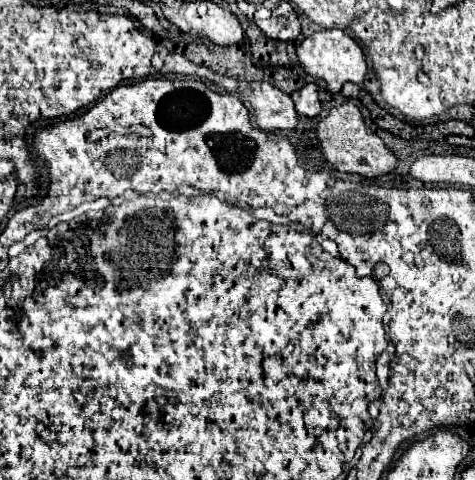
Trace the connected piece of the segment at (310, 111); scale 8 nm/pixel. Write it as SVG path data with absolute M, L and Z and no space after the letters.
M308 84L304 86L302 90L296 90L290 94L294 106L296 106L296 112L300 116L316 116L320 114L320 98L318 98L318 86L316 84Z

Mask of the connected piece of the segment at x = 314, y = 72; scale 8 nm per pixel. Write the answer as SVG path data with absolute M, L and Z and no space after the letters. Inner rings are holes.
M342 30L316 32L316 34L308 36L308 38L304 38L298 44L296 52L298 52L298 62L304 68L304 72L310 74L310 76L322 78L326 82L328 92L340 92L346 82L362 84L362 80L366 76L366 62L364 62L364 54L362 54L358 42L352 40Z

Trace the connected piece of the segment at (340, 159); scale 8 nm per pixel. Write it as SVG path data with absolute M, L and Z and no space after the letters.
M352 102L332 108L328 116L318 122L316 138L320 144L322 158L338 172L350 172L350 174L360 174L364 178L376 178L376 176L392 172L396 166L394 154L384 146L384 142L374 132L366 128L360 110Z

